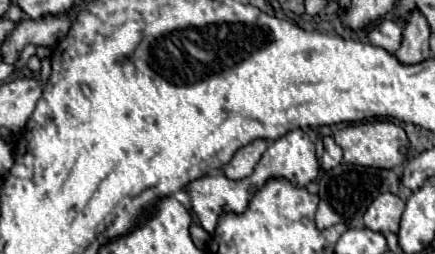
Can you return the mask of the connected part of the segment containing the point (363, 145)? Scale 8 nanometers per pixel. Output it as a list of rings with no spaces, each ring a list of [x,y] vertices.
[[[375,120],[375,122],[345,126],[337,130],[333,138],[343,148],[343,160],[347,164],[369,166],[369,168],[385,168],[385,170],[397,168],[407,160],[407,154],[411,148],[405,130],[389,120]]]

